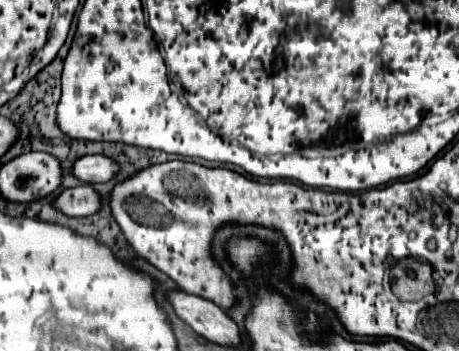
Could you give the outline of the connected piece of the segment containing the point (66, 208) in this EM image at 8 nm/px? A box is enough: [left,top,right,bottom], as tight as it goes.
[54,184,102,216]

